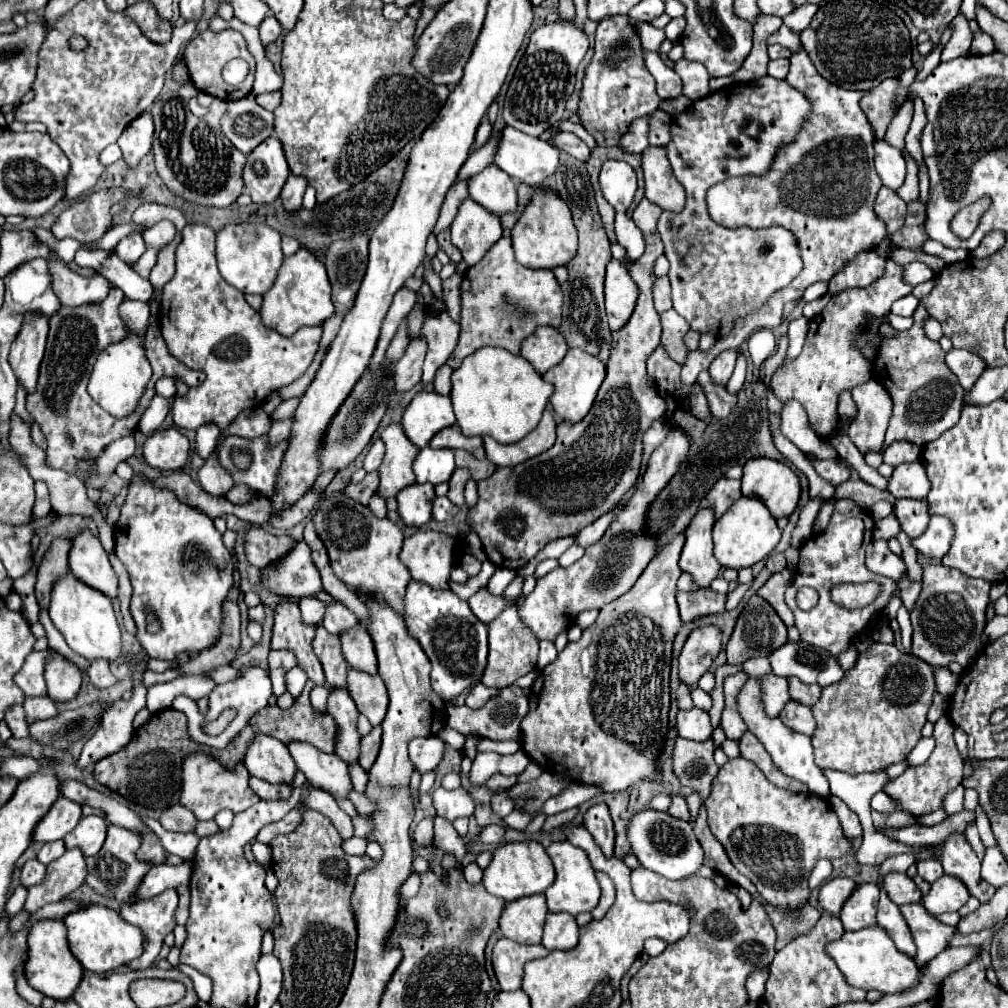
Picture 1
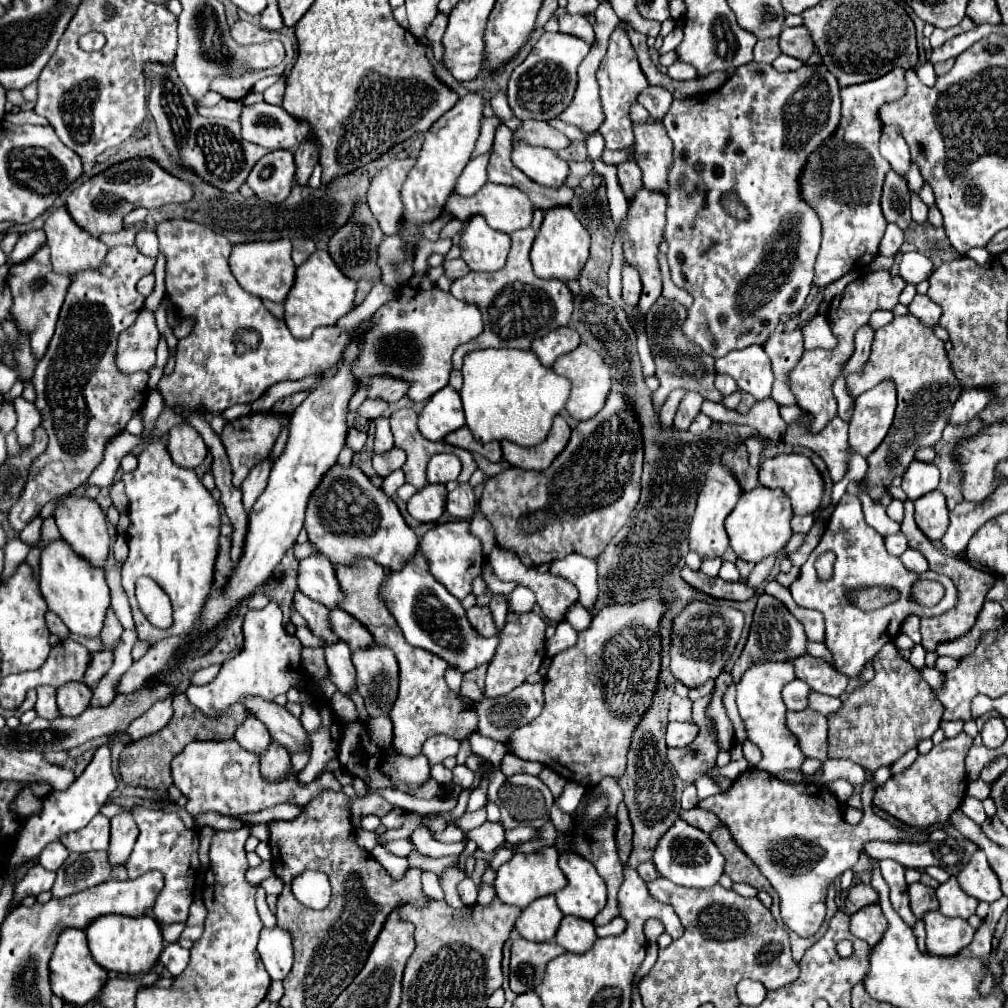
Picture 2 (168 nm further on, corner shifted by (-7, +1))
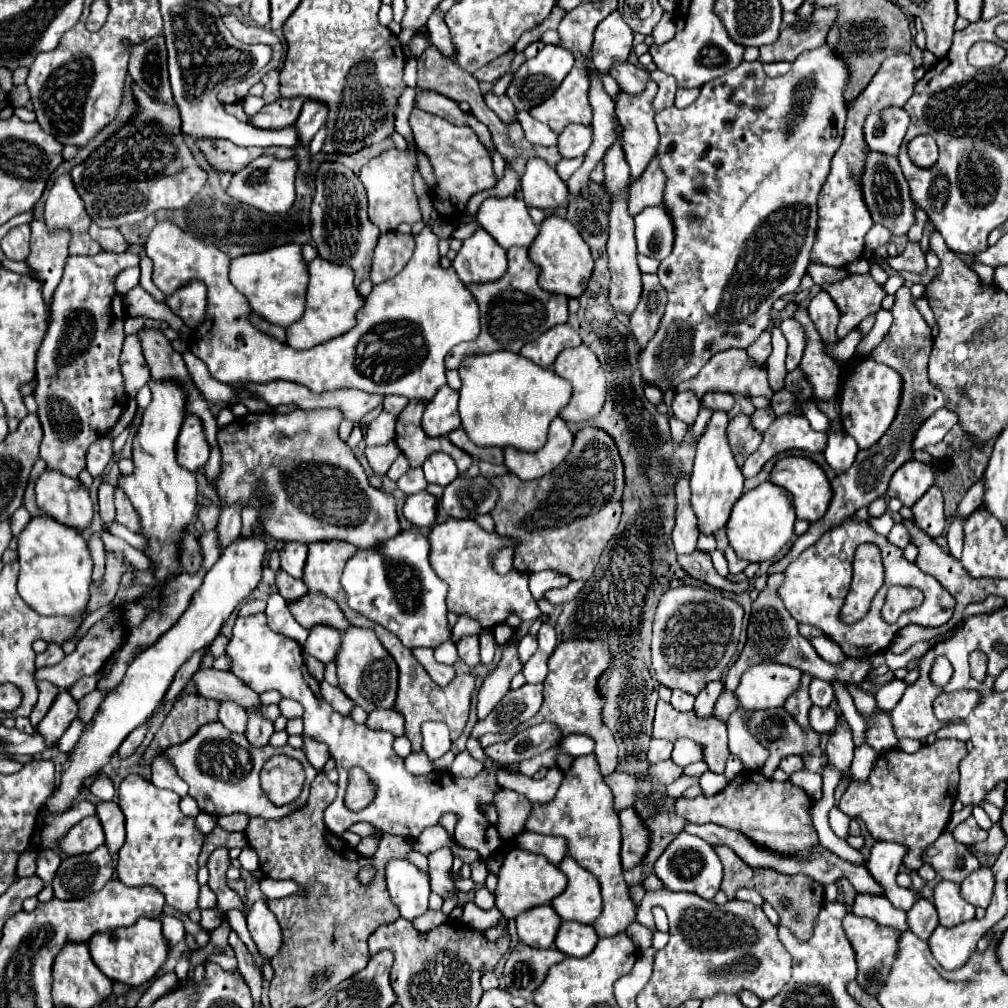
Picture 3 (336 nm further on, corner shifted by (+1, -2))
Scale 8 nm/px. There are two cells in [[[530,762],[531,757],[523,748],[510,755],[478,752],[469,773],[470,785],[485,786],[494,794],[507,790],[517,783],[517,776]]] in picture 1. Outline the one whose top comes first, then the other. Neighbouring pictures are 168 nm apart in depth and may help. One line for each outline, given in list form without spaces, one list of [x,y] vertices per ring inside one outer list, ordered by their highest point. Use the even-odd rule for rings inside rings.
[[[523,748],[510,755],[500,753],[477,753],[470,769],[469,777],[471,786],[485,786],[487,779],[495,774],[502,774],[506,777],[521,775],[531,762],[531,757],[526,754]]]
[[[502,774],[492,775],[489,779],[487,779],[485,787],[487,787],[490,792],[494,794],[499,790],[507,790],[511,788],[511,786],[517,783],[517,776],[512,775],[511,777],[506,777]]]

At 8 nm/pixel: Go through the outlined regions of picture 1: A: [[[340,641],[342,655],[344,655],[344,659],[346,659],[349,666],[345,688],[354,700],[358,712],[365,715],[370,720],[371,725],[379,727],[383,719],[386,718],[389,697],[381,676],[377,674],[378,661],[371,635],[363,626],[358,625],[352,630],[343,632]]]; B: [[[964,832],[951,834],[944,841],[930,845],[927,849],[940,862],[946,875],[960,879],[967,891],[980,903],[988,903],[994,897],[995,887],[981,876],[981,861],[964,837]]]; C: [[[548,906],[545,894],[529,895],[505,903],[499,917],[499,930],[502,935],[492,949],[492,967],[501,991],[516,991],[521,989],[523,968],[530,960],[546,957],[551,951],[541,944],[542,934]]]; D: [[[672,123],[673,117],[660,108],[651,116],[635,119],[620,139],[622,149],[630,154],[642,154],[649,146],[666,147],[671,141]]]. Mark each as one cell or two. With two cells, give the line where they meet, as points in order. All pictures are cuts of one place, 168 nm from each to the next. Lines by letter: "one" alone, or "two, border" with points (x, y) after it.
A: two, border (349, 669), (354, 668), (369, 674), (376, 674)
B: one
C: two, border (502, 936), (522, 943), (540, 944)
D: two, border (651, 116), (648, 132), (650, 145)

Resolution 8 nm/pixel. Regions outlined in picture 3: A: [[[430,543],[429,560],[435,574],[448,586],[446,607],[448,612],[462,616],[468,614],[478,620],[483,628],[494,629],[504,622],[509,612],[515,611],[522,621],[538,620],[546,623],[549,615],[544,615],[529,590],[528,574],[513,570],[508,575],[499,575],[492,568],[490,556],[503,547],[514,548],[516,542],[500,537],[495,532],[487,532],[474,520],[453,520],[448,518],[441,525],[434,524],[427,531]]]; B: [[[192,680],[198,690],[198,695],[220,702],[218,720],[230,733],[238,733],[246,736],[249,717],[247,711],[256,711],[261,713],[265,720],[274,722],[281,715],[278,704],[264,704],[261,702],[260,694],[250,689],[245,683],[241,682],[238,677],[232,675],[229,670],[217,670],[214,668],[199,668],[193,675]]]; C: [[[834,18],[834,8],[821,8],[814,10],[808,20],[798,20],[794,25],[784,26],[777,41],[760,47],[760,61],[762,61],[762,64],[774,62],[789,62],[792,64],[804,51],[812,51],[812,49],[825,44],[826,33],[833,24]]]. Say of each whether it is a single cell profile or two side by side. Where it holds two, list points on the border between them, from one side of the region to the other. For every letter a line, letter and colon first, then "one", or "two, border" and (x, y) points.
A: one
B: two, border (220, 702), (233, 701), (246, 711)
C: one

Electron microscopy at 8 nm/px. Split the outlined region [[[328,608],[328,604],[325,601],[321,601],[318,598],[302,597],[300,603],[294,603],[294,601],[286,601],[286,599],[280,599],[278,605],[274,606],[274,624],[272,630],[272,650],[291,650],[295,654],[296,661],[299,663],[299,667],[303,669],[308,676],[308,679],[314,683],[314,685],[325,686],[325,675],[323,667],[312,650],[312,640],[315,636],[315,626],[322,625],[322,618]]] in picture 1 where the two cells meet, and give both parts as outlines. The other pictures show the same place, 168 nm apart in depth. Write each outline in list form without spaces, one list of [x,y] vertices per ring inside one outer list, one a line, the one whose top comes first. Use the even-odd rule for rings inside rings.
[[[302,597],[299,606],[304,623],[315,626],[322,625],[323,615],[328,608],[327,602],[315,597]]]
[[[280,599],[274,606],[272,650],[291,650],[299,667],[314,685],[325,686],[323,667],[312,650],[315,625],[304,623],[300,606],[294,601]]]

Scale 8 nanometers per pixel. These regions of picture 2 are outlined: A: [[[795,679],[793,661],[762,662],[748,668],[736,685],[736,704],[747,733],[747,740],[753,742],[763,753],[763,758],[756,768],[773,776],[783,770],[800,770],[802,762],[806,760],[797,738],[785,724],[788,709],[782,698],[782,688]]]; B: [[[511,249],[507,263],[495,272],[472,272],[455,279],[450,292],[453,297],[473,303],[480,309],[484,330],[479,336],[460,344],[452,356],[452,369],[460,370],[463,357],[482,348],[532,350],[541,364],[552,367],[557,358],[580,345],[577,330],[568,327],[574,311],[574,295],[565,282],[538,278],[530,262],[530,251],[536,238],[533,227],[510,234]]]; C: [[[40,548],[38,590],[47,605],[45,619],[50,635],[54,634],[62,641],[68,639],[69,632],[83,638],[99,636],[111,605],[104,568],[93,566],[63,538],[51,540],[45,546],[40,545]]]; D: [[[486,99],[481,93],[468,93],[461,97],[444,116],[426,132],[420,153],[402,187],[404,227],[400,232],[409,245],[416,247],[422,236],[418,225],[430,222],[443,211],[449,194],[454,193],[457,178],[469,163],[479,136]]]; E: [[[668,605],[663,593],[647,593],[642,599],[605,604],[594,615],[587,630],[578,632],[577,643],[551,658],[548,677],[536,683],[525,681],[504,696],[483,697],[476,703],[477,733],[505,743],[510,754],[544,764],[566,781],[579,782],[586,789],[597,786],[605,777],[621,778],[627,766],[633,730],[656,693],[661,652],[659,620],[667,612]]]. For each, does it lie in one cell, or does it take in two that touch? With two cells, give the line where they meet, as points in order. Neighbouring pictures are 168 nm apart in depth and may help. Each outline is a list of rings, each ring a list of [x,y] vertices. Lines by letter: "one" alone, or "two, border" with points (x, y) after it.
A: one
B: two, border (567, 326), (551, 329), (545, 335), (538, 337), (531, 344), (530, 348)
C: two, border (48, 611), (54, 613), (70, 631)
D: one
E: two, border (543, 680), (544, 703), (540, 714), (515, 729), (507, 738), (506, 743)

